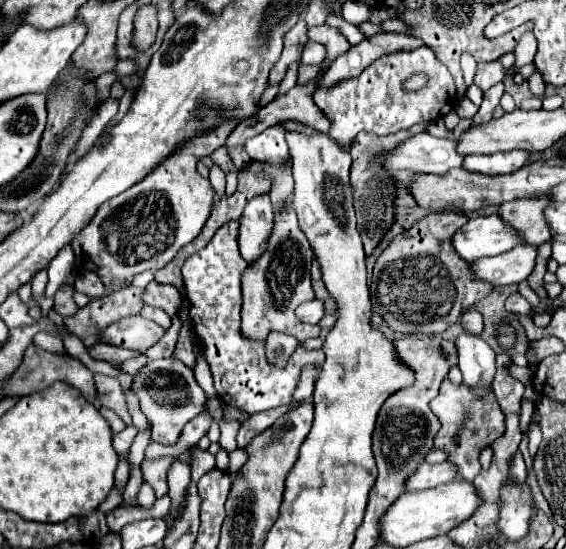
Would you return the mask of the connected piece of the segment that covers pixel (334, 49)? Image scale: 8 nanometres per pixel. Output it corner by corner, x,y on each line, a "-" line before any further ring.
327,25
312,27
308,29
307,35
311,41
319,41
325,45
327,55
325,55
323,63
325,61
331,63
333,59
337,59
341,53
345,53
351,47
349,41
345,39
345,35
342,35
337,28

